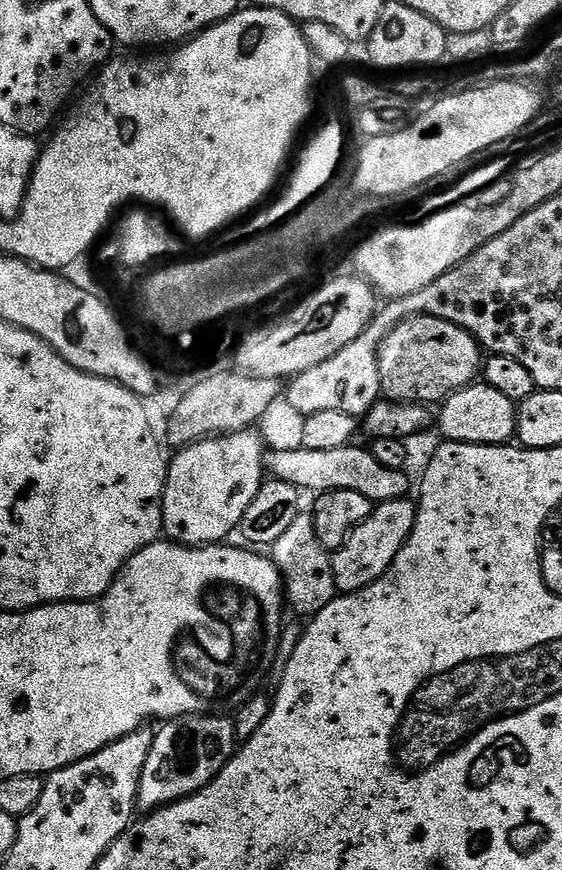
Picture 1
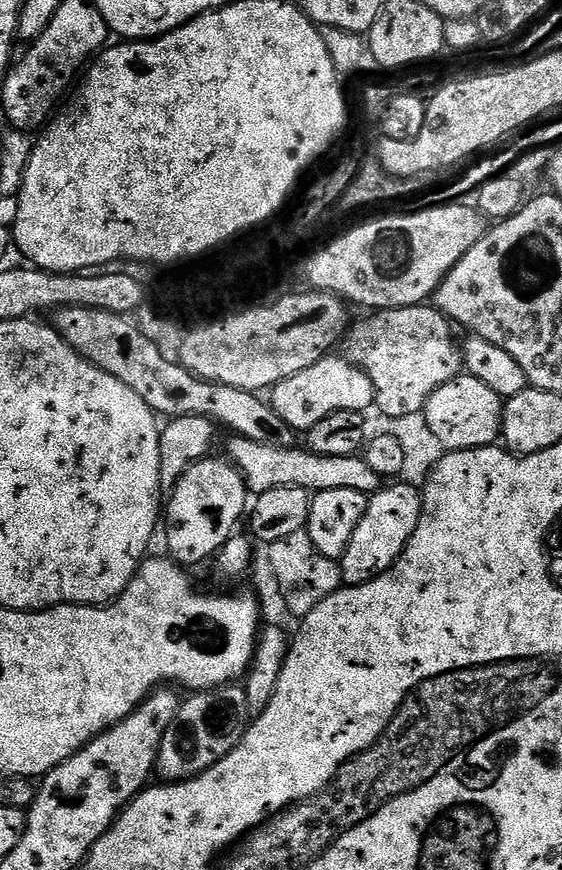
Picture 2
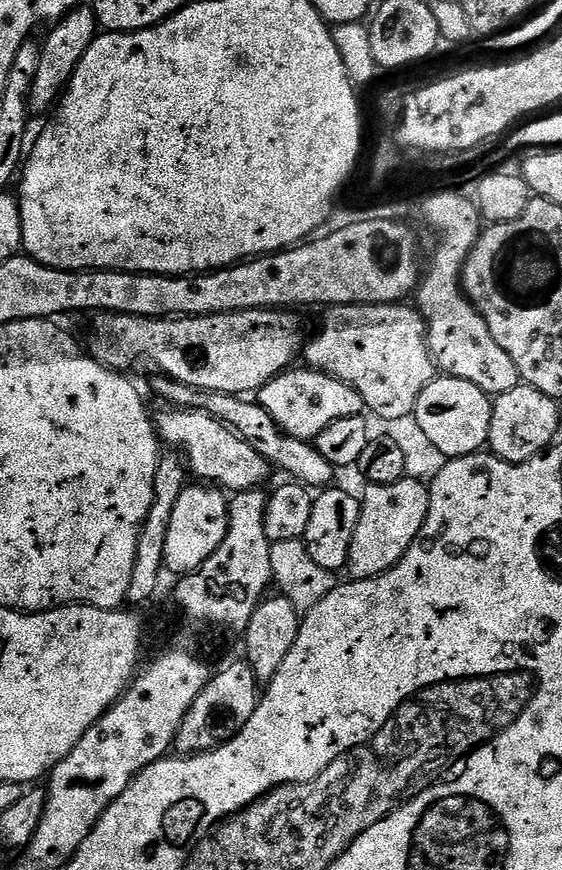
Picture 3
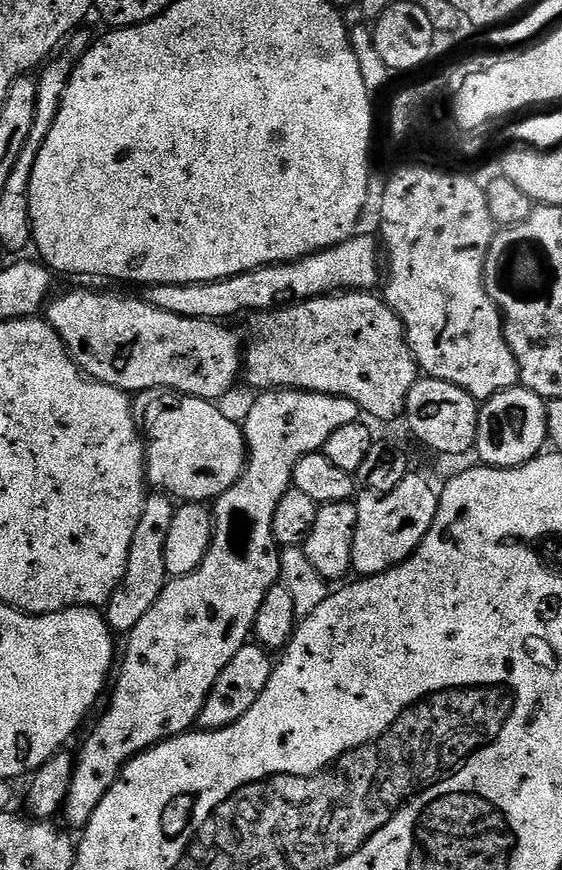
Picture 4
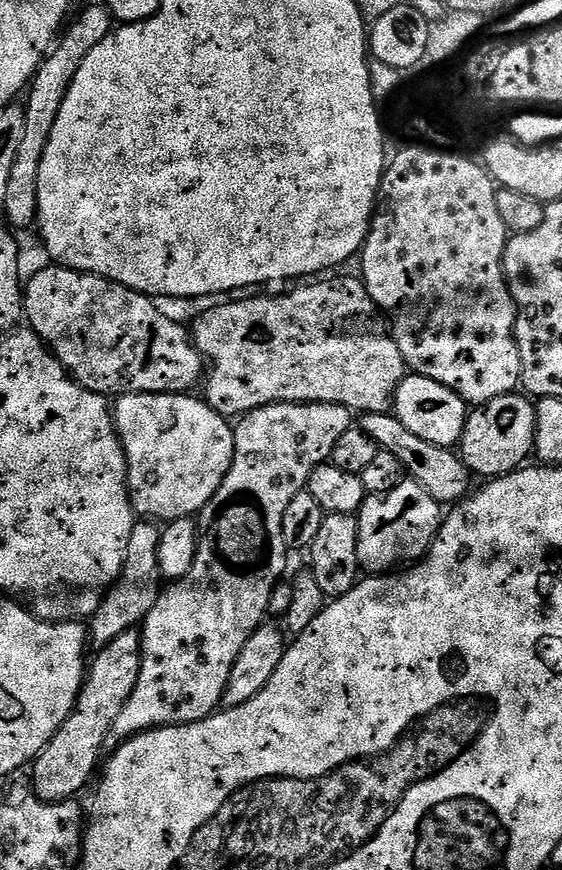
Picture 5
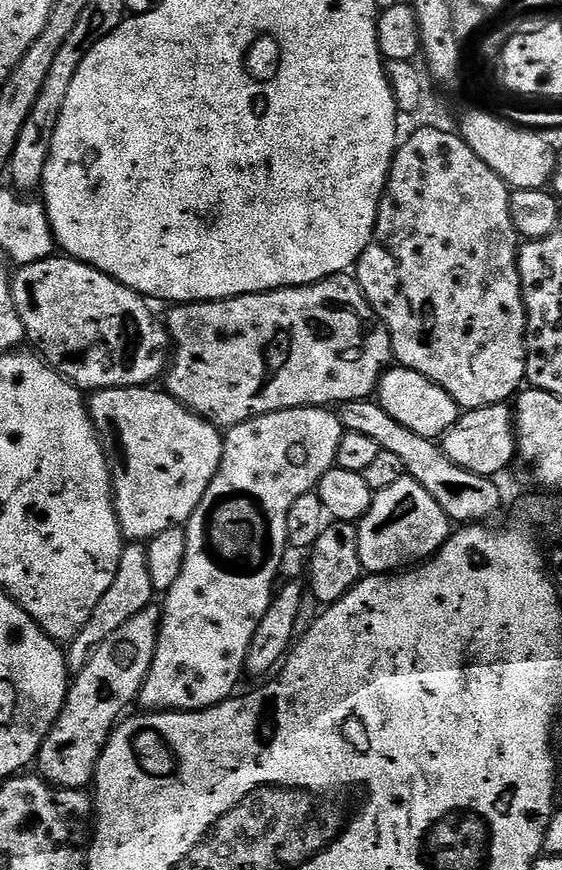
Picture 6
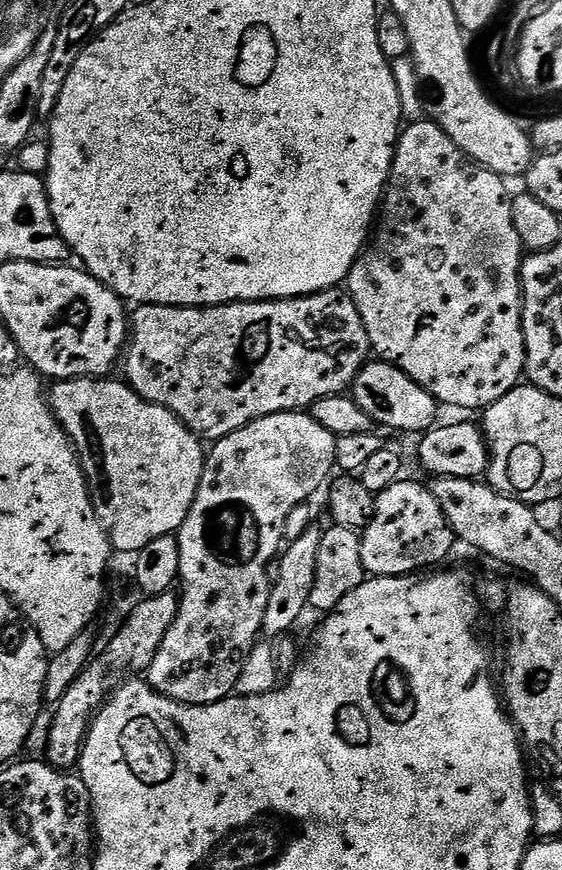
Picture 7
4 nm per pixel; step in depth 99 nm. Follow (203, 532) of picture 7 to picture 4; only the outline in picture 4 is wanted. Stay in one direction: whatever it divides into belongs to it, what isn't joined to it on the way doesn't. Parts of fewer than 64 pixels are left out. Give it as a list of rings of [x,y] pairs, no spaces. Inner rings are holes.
[[[264,390],[257,396],[260,397],[248,408],[248,417],[242,420],[244,442],[248,446],[248,461],[244,464],[244,472],[240,475],[240,480],[234,482],[234,486],[230,486],[230,490],[226,490],[226,494],[222,494],[217,498],[210,508],[212,513],[212,545],[206,550],[206,554],[202,558],[198,570],[194,570],[185,576],[177,576],[169,579],[161,587],[160,593],[158,594],[158,602],[154,602],[154,606],[150,606],[146,610],[146,614],[142,614],[142,618],[138,618],[138,622],[134,625],[132,631],[127,633],[126,640],[128,640],[128,649],[125,652],[123,649],[122,659],[119,661],[118,671],[115,673],[114,683],[111,685],[110,695],[107,697],[107,700],[109,699],[108,709],[101,714],[100,721],[93,726],[92,733],[85,738],[84,745],[80,748],[80,756],[78,752],[78,755],[75,757],[76,769],[70,782],[70,794],[62,809],[63,819],[68,819],[69,825],[67,824],[67,827],[69,829],[76,828],[76,830],[82,830],[88,825],[88,819],[92,817],[94,810],[98,810],[98,802],[102,802],[102,798],[106,798],[110,786],[114,786],[114,782],[120,779],[120,772],[137,754],[145,752],[148,748],[154,747],[155,744],[161,744],[162,741],[168,740],[172,736],[181,736],[183,732],[189,731],[199,721],[202,706],[206,702],[206,698],[210,694],[210,690],[214,686],[218,674],[222,674],[222,670],[226,670],[230,658],[234,658],[234,654],[238,654],[238,650],[242,650],[242,646],[249,643],[250,637],[253,635],[258,608],[262,605],[262,600],[266,598],[267,592],[278,584],[280,578],[279,562],[282,548],[274,538],[274,510],[278,510],[278,502],[282,502],[282,494],[286,494],[286,490],[292,487],[294,466],[298,466],[298,462],[306,454],[321,451],[326,442],[326,438],[330,438],[330,434],[334,434],[334,430],[338,430],[338,426],[357,423],[362,416],[360,408],[354,402],[350,402],[341,396],[327,396],[321,392]]]

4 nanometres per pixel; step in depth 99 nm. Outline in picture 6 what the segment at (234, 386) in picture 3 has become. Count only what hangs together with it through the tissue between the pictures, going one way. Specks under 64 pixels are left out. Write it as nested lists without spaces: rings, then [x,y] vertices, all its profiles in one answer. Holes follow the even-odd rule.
[[[53,254],[45,260],[17,267],[12,277],[12,297],[14,306],[18,306],[18,318],[22,318],[27,343],[32,343],[31,347],[77,388],[142,388],[155,385],[165,375],[170,338],[161,321],[159,324],[152,317],[145,297],[89,264]]]

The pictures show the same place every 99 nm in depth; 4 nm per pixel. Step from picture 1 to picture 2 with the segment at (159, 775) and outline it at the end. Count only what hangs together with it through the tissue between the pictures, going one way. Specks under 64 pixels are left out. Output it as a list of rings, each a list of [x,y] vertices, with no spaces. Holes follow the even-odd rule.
[[[239,683],[213,688],[210,692],[197,692],[187,698],[189,700],[185,699],[174,714],[156,755],[154,772],[164,782],[192,780],[210,770],[210,766],[226,758],[226,754],[240,745],[250,720],[246,694]]]

